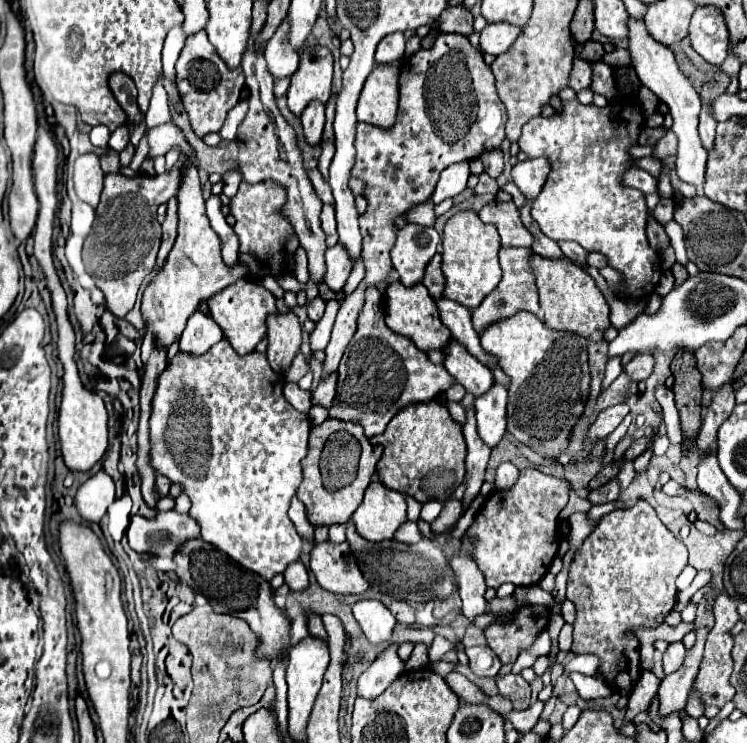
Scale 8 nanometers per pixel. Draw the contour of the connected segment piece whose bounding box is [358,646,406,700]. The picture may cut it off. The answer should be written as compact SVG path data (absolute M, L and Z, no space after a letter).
M390 646L386 652L382 652L376 662L370 664L368 670L364 670L358 678L358 696L366 700L374 700L380 696L396 678L406 672L404 662L396 654L396 646Z

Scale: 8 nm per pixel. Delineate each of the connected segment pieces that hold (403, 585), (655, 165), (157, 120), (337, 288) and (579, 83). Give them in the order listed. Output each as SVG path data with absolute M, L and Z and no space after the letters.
M352 522L346 524L346 542L350 544L350 552L356 558L364 578L376 586L382 594L392 596L402 602L430 602L436 598L448 598L458 586L456 574L446 562L446 556L438 544L428 538L422 538L418 544L402 544L396 540L386 542L370 542L364 540Z
M652 157L637 159L633 162L633 166L642 168L657 178L660 176L662 171L661 161Z
M162 76L158 80L158 86L154 88L152 102L150 102L150 108L146 112L146 122L152 122L152 126L164 124L164 122L172 122L170 108L168 108L168 96L166 96L166 90L162 86Z
M336 244L326 250L326 284L334 292L342 292L344 282L352 270L352 258L346 254L346 248Z
M574 58L574 66L572 66L572 74L570 74L570 88L574 92L580 92L584 88L590 88L590 84L592 84L590 62L586 62L582 58Z

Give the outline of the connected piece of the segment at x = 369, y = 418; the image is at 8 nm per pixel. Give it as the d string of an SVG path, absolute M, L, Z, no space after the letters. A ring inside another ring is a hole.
M368 286L364 306L358 316L356 334L346 346L340 362L336 398L334 406L328 408L328 418L360 424L364 428L364 434L372 438L376 434L382 434L388 422L404 406L416 402L430 402L442 392L446 392L452 384L454 378L446 372L444 366L432 364L426 352L418 350L410 338L400 336L386 326L382 294L374 286ZM380 400L384 406L380 404Z

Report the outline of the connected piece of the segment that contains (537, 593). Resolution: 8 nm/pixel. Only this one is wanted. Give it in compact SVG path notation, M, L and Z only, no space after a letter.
M538 585L529 587L527 599L531 605L544 605L549 609L554 604L553 596L542 590Z

